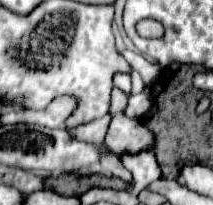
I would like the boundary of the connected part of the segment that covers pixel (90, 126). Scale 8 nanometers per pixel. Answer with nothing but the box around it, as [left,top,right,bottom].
[65,115,111,149]

